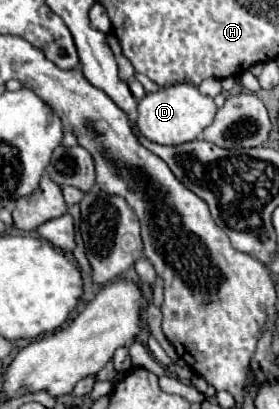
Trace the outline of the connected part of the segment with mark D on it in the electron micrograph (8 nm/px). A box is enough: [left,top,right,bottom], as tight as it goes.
[137,84,217,146]

